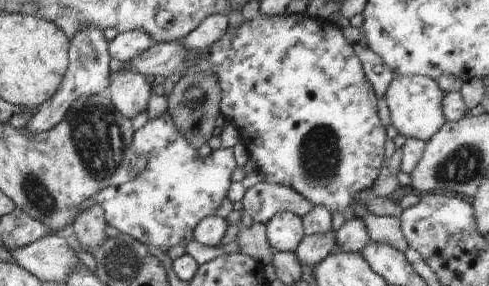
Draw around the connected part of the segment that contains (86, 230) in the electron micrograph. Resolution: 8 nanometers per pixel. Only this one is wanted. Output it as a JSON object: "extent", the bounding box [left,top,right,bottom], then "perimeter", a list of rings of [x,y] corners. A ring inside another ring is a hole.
{"extent":[72,204,109,252],"perimeter":[[[99,204],[91,206],[79,214],[72,223],[74,235],[77,236],[81,249],[90,252],[100,248],[109,238],[106,234],[106,221],[103,208]]]}

